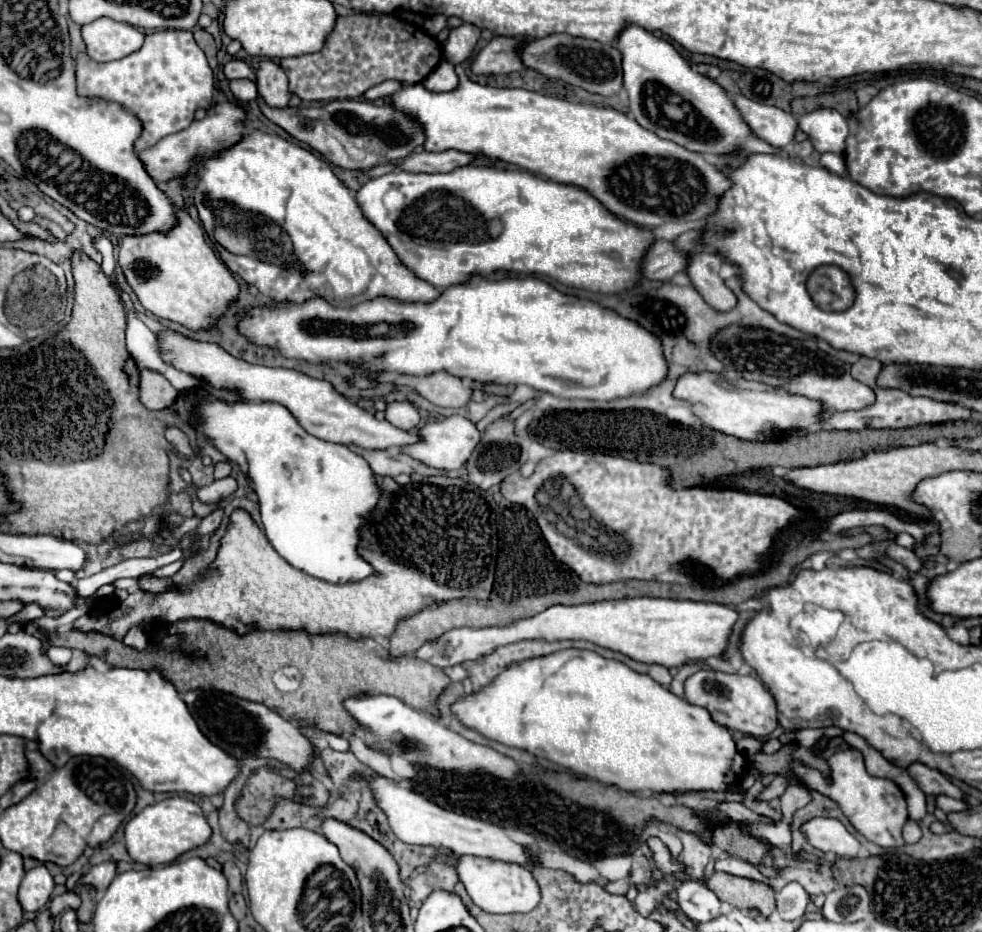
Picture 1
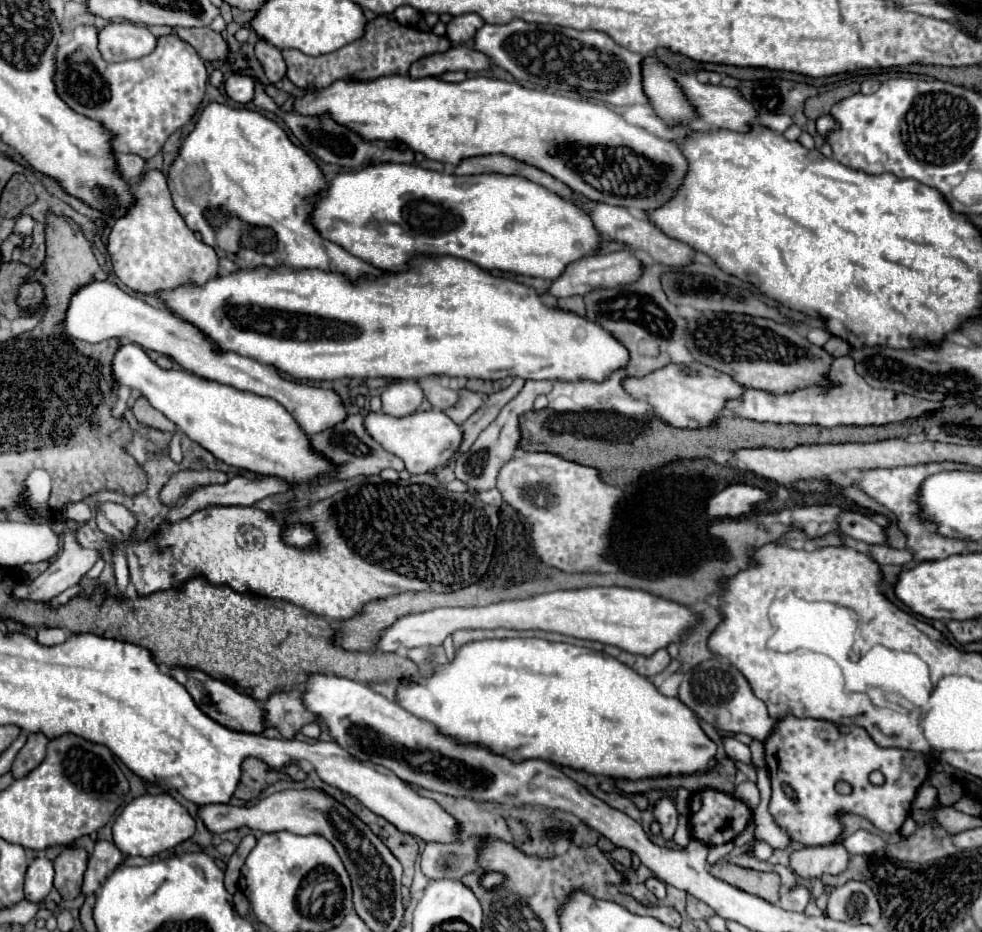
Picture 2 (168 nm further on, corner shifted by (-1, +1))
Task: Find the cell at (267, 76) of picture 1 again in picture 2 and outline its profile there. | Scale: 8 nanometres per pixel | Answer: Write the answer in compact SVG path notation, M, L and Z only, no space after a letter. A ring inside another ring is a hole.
M259 40L257 46L255 46L255 58L259 60L259 64L263 66L265 70L265 76L269 82L279 82L283 76L285 76L285 70L287 70L287 64L281 56L281 50Z

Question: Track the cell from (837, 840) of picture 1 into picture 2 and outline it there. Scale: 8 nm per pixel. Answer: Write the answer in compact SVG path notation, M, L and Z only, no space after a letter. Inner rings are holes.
M857 830L855 834L851 834L843 840L843 846L851 856L855 856L855 854L873 854L873 852L881 850L885 846L885 842L883 842L883 838L873 836L865 830Z

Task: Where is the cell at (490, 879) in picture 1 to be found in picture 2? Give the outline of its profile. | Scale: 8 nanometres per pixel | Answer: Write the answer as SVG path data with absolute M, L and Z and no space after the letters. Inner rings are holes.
M487 870L487 872L483 872L483 874L481 874L481 878L479 878L479 884L483 886L483 890L487 890L487 892L493 892L493 890L495 890L497 886L501 886L505 880L507 880L507 876L505 876L503 872Z

